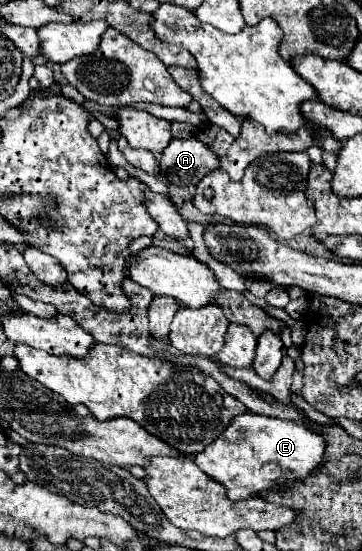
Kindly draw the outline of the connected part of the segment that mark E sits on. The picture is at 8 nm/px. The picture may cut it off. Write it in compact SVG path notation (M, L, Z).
M252 411L242 413L232 421L232 425L196 455L194 463L214 481L220 481L228 489L232 501L252 497L264 489L276 489L288 481L308 477L316 467L320 467L324 457L324 439L292 421L256 415Z

